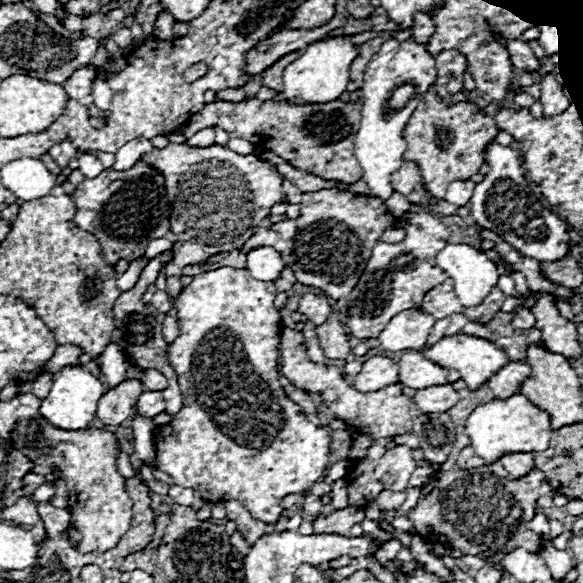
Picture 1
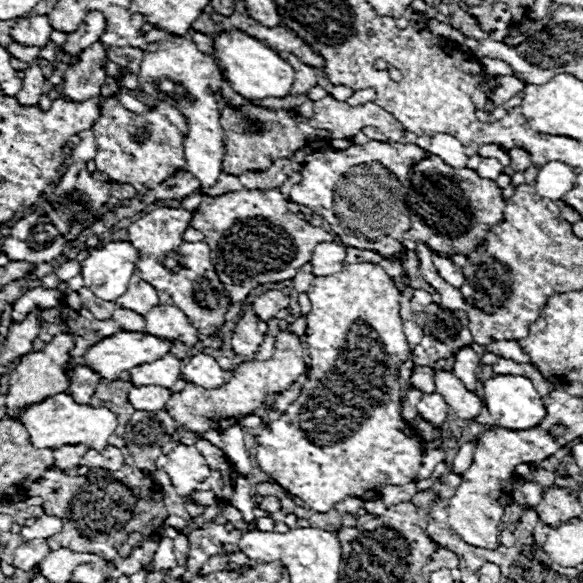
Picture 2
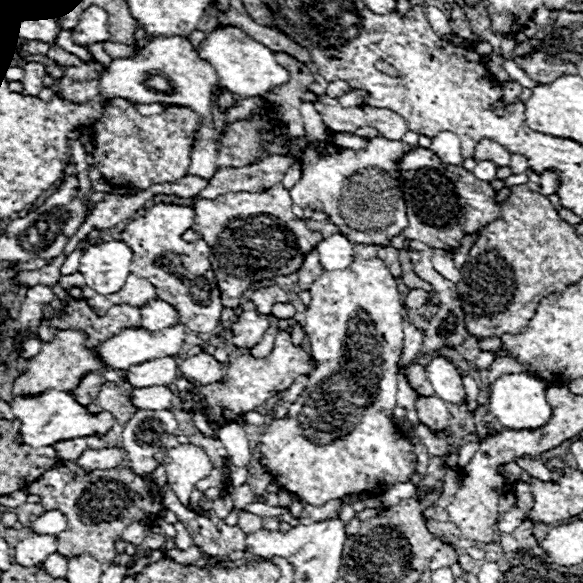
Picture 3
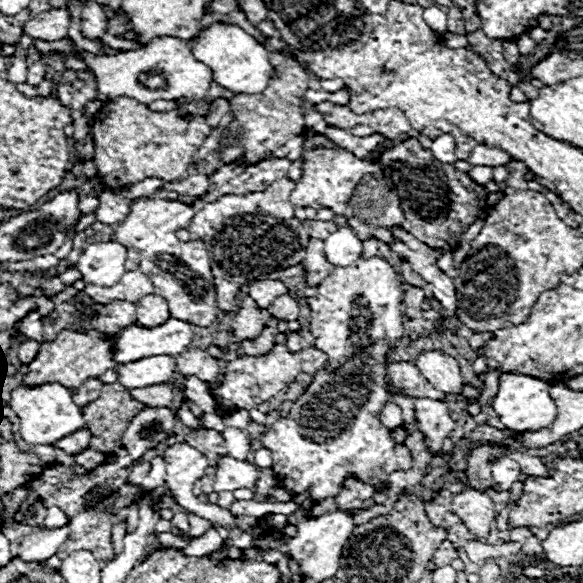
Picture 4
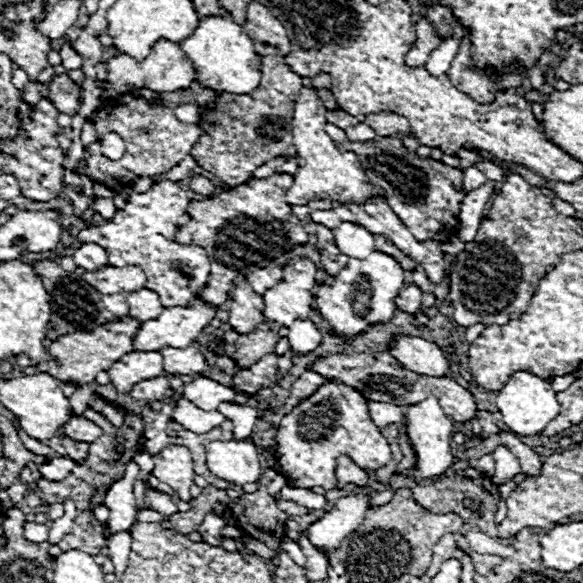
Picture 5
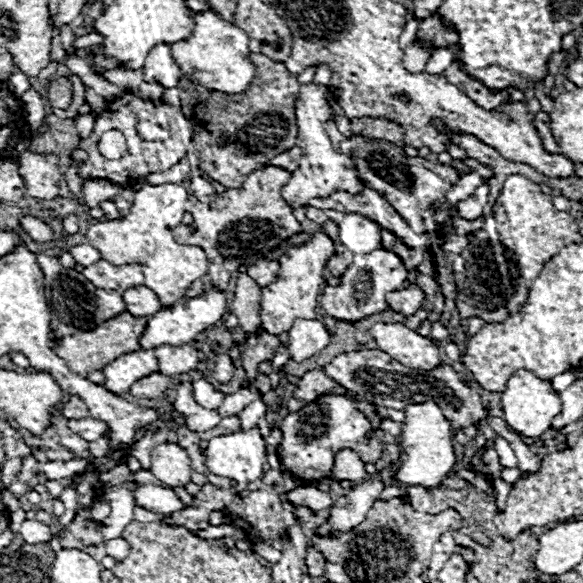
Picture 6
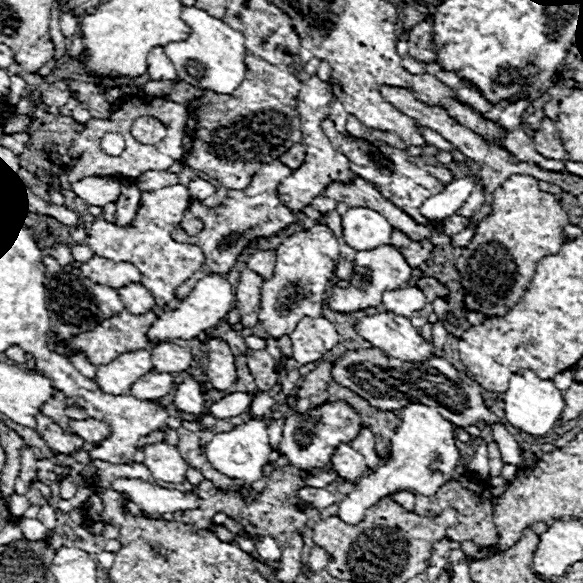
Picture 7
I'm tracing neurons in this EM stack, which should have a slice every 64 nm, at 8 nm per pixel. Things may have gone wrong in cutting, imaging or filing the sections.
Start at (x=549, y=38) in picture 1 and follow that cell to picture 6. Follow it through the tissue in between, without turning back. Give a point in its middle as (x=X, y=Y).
(x=69, y=9)

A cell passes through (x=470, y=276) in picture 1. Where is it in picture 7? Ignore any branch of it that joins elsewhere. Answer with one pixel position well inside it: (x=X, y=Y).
(x=83, y=253)

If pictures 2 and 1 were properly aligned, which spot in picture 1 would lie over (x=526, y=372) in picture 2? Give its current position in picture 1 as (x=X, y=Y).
(x=56, y=372)

